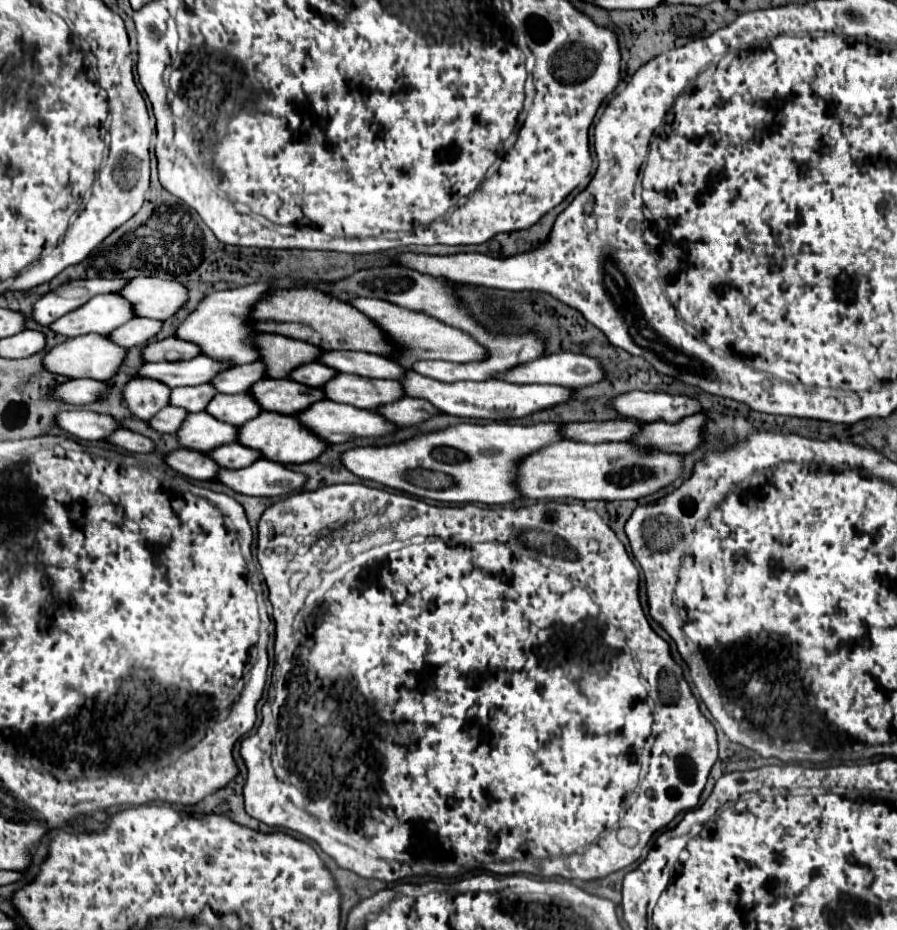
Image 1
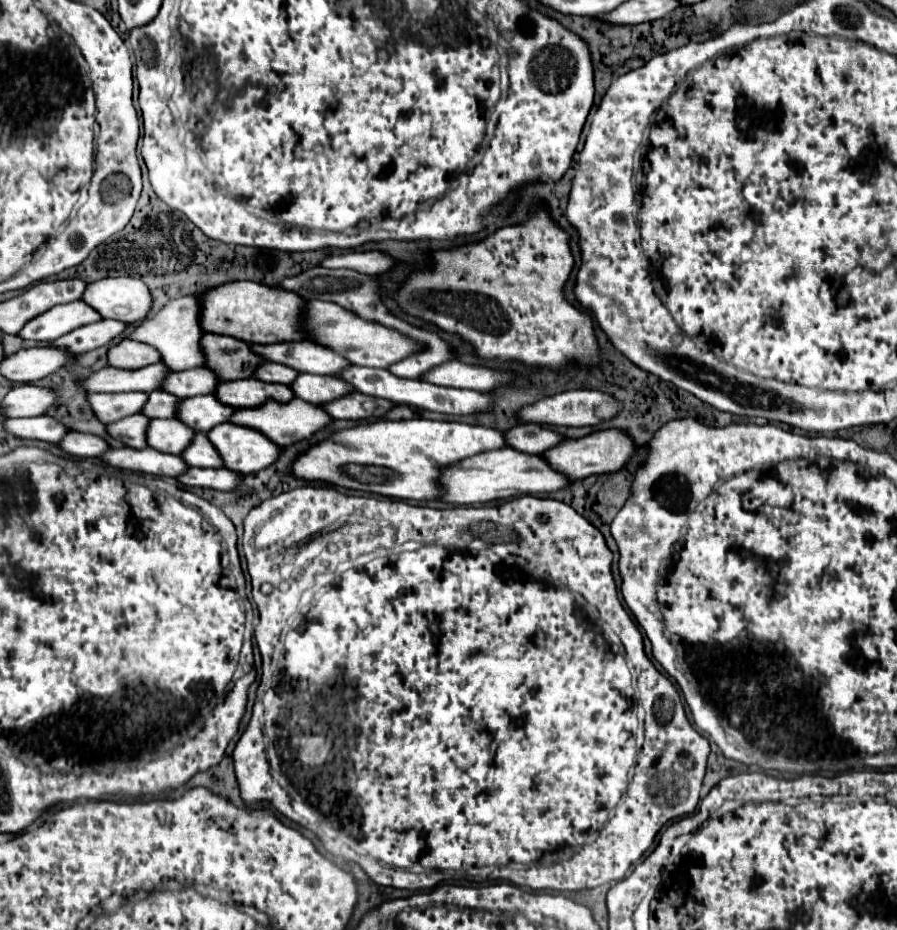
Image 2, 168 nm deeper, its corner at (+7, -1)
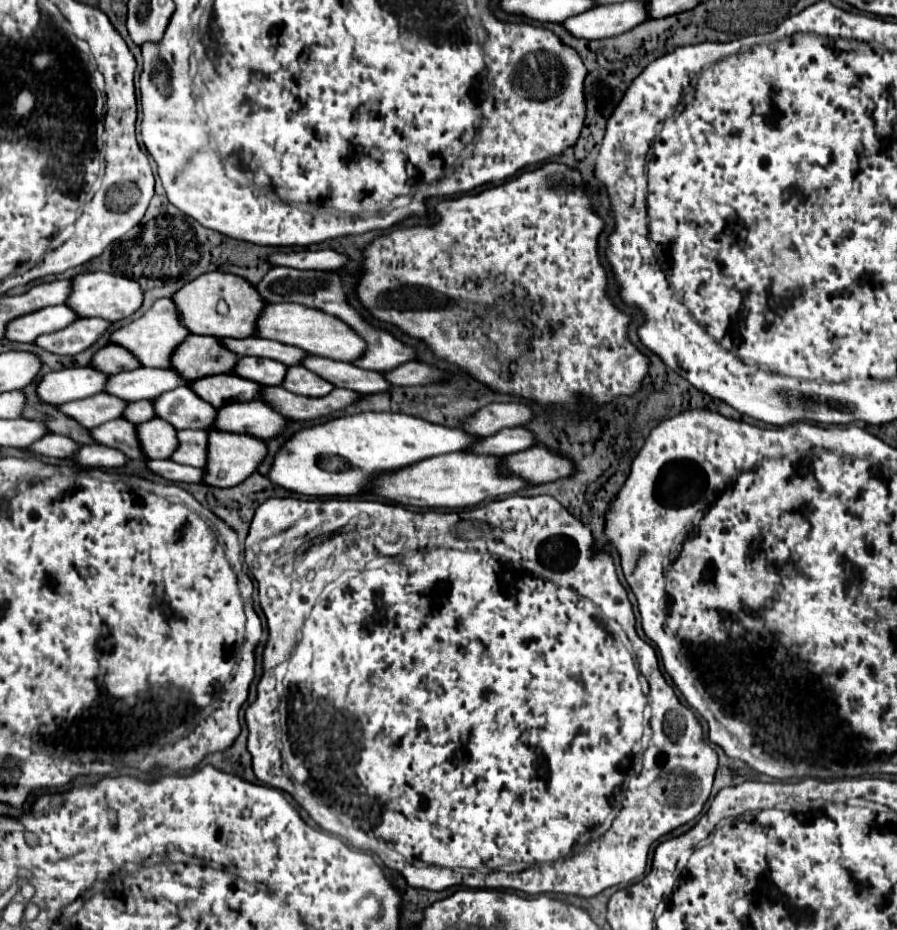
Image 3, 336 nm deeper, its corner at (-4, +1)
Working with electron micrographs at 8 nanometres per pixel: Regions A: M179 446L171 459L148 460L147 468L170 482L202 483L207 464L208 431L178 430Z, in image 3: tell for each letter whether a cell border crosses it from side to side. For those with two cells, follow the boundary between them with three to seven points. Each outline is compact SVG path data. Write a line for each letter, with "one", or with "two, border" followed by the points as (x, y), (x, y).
A: two, border (170, 459), (180, 464), (198, 466), (204, 469)

